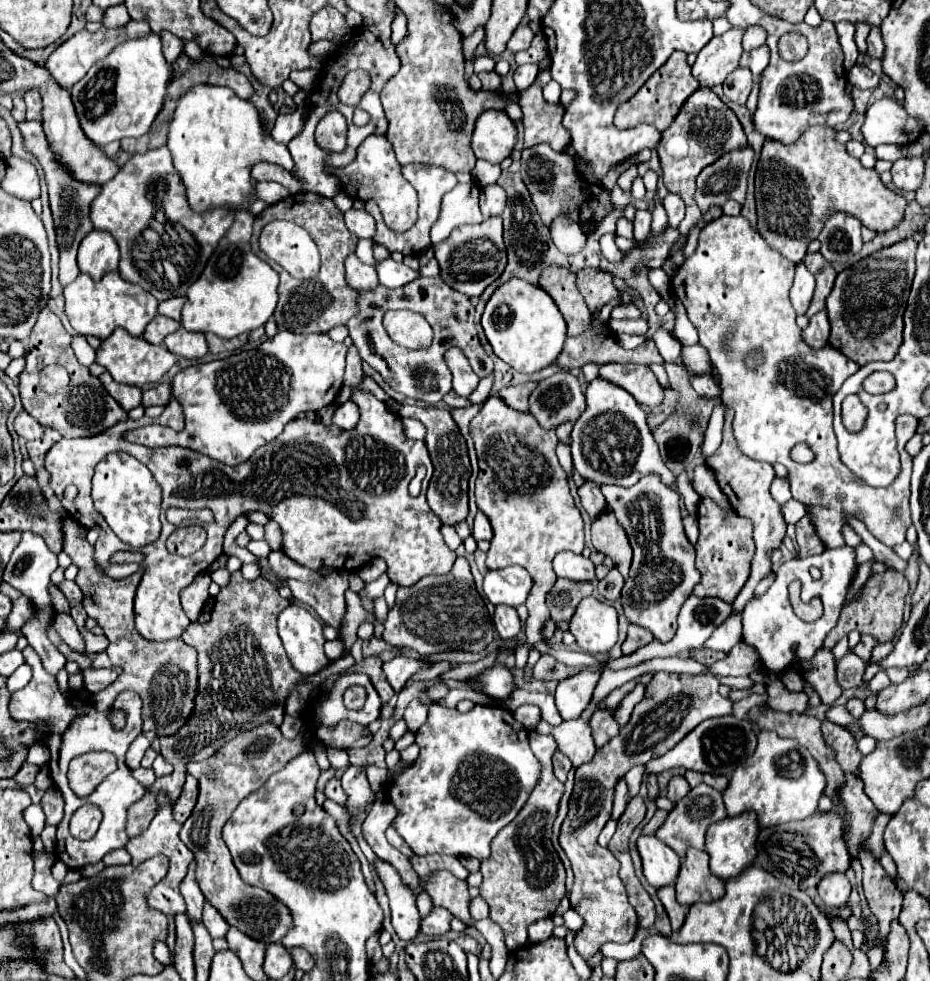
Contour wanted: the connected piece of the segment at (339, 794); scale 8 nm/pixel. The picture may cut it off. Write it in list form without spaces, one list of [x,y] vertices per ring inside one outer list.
[[[332,778],[328,784],[326,784],[326,798],[338,802],[340,806],[344,806],[344,788],[340,786],[340,780],[338,778]]]

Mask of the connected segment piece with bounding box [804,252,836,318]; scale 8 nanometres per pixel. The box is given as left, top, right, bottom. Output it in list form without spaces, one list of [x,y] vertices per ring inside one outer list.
[[[814,252],[814,254],[808,254],[804,258],[804,264],[806,268],[814,274],[816,278],[816,290],[814,290],[814,298],[812,298],[812,304],[806,312],[808,318],[812,318],[816,312],[824,310],[826,306],[826,298],[832,290],[832,284],[834,284],[834,278],[836,278],[836,270],[834,266],[820,254],[820,252]]]

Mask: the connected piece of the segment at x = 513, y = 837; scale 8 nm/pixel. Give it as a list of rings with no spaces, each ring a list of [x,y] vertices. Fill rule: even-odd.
[[[530,732],[530,748],[542,764],[542,776],[518,816],[496,834],[492,840],[492,856],[482,862],[480,868],[484,876],[479,887],[480,896],[490,906],[490,920],[502,928],[508,950],[524,946],[528,940],[528,926],[540,918],[554,916],[566,894],[564,866],[550,842],[552,824],[558,816],[558,804],[564,794],[564,784],[552,774],[552,756],[558,746],[554,736]]]

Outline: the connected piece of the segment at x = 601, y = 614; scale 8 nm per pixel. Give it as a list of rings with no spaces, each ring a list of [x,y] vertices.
[[[588,596],[576,608],[576,614],[570,620],[570,632],[584,652],[606,654],[618,642],[616,610],[610,604]]]

